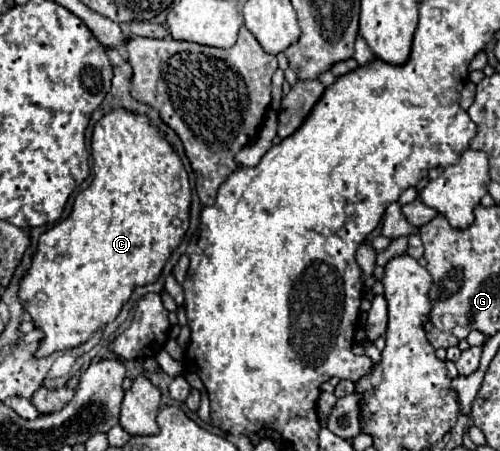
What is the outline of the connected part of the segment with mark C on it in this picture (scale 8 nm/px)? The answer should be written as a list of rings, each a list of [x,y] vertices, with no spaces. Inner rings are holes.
[[[125,109],[103,115],[93,129],[91,157],[91,185],[75,197],[69,217],[39,237],[31,267],[21,277],[23,287],[19,287],[17,293],[19,301],[33,317],[35,327],[43,331],[35,357],[47,357],[55,351],[79,347],[89,341],[99,327],[111,323],[137,285],[153,283],[159,277],[165,261],[181,243],[189,227],[191,187],[187,171],[161,131],[149,125],[147,117],[133,115]],[[173,219],[179,219],[181,225],[175,227]]]

